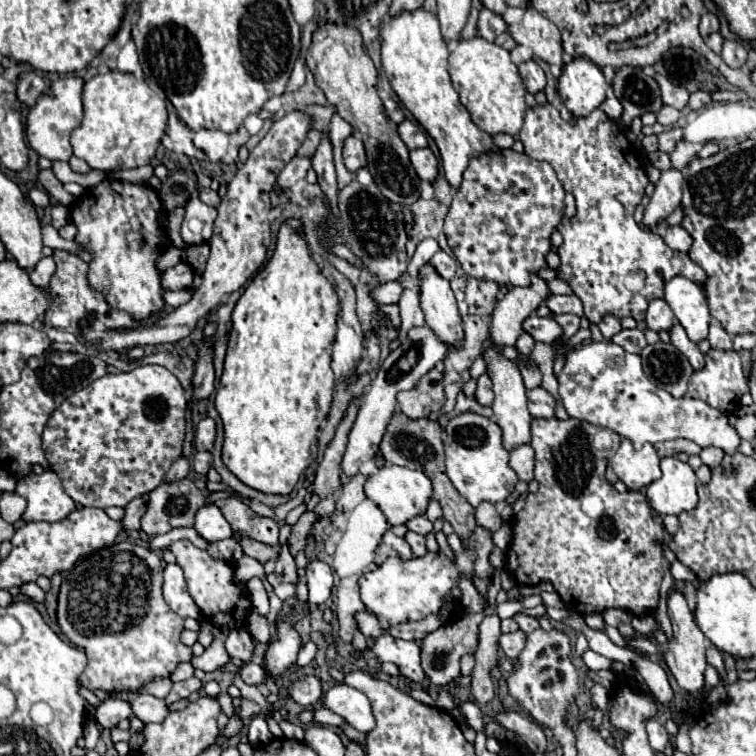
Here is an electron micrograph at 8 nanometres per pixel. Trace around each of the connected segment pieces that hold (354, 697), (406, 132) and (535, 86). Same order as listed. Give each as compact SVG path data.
M344 683L334 685L326 693L324 705L326 705L326 709L344 717L354 729L358 729L362 733L368 733L376 725L376 719L372 715L372 705L370 705L368 697L362 691L358 691L354 687L348 687Z
M402 121L402 125L398 125L398 133L402 137L402 141L406 143L408 149L422 149L422 147L428 147L428 139L426 139L426 133L420 125L412 123L412 121Z
M528 61L528 63L522 63L518 69L520 69L520 75L522 75L524 83L526 83L528 93L536 95L538 91L544 91L544 87L546 87L546 75L544 75L544 71L538 67L538 63Z

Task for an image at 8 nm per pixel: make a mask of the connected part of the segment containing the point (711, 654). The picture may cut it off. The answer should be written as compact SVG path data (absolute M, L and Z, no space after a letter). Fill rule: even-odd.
M708 649L706 659L708 659L708 663L710 663L710 665L714 665L714 667L718 669L720 677L724 679L724 677L726 677L726 669L724 669L724 659L722 659L722 653L720 653L718 649Z

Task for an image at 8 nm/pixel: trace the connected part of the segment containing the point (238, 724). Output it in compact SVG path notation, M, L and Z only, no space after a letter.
M232 715L232 717L230 717L230 721L228 721L228 725L226 725L226 729L222 729L222 731L220 731L220 735L222 735L224 739L230 739L230 737L234 737L234 735L242 729L242 725L244 725L244 723L242 723L242 719L240 719L238 715Z

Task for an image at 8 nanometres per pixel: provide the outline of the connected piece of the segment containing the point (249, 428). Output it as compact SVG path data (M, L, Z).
M296 217L286 219L278 231L272 259L252 279L232 311L224 373L216 393L216 409L224 423L222 461L248 487L262 493L290 495L304 469L316 459L316 431L328 417L334 395L330 363L338 313L336 289L316 265L302 233L302 221Z

